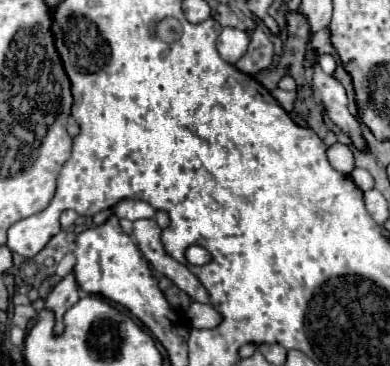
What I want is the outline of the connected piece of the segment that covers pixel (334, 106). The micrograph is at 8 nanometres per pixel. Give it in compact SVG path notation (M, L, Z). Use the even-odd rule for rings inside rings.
M313 66L313 88L317 90L317 94L321 96L321 102L327 110L327 116L343 130L347 132L357 148L365 148L365 140L361 138L361 130L359 130L359 122L349 114L347 110L347 94L343 90L343 86L327 76L319 66Z

